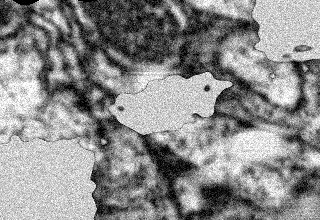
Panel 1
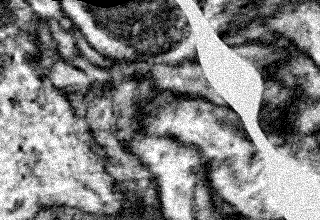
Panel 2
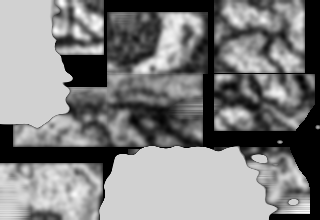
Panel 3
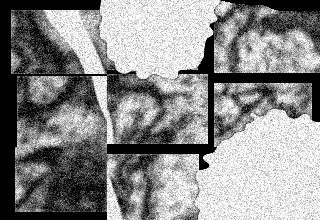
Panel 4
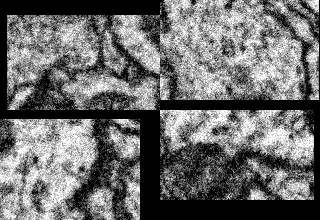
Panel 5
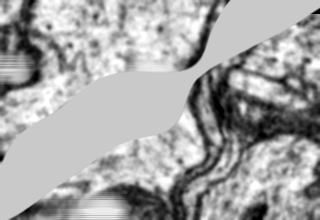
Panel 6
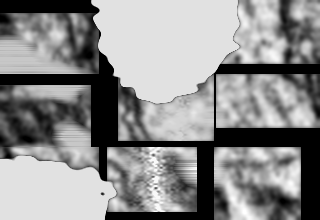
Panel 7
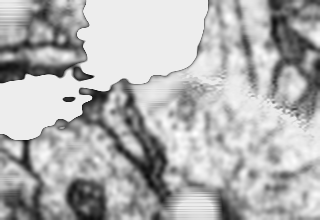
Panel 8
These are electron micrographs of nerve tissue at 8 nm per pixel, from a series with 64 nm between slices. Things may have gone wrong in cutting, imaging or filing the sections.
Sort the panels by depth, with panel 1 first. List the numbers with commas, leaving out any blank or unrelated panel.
1, 2, 3, 4, 5, 6, 7, 8

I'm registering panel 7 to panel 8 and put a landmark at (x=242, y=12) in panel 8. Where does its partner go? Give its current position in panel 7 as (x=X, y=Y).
(x=250, y=5)

